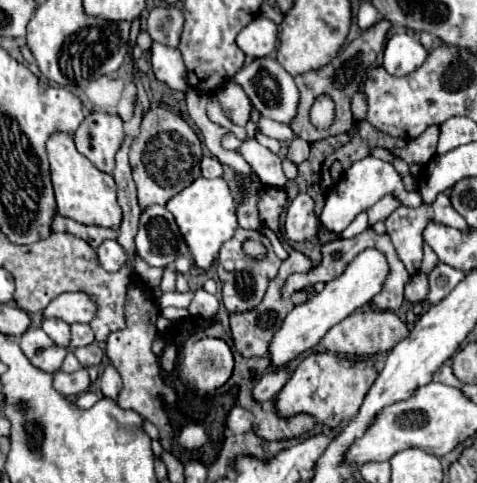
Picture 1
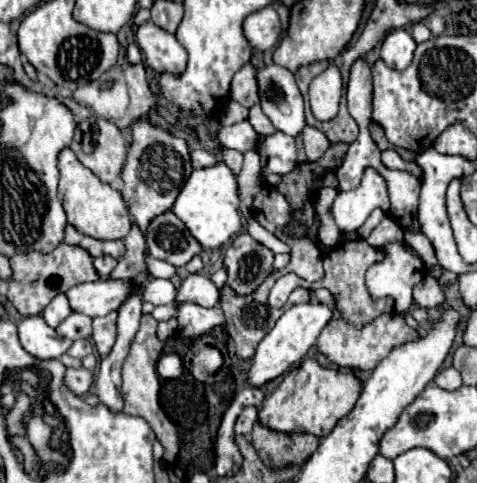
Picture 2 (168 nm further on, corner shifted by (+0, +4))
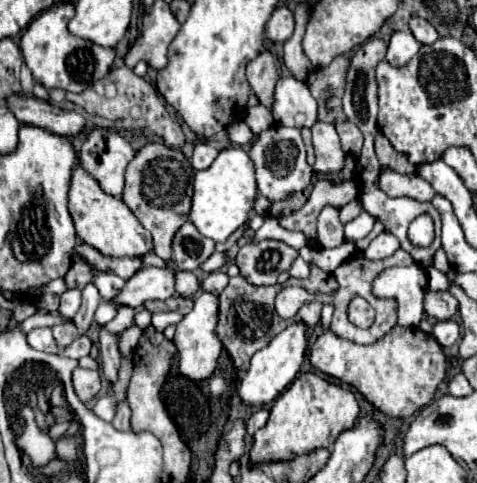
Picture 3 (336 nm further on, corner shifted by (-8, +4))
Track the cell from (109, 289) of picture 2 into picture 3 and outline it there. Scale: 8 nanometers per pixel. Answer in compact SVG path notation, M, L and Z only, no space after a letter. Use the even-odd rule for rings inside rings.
M142 268L124 288L110 300L112 306L140 306L150 300L166 300L174 296L174 272L170 268Z

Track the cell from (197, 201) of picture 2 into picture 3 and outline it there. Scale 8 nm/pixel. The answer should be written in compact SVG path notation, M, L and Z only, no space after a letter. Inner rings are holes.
M230 146L218 154L218 158L210 168L196 172L192 208L188 216L202 236L212 238L214 242L226 242L234 230L238 230L248 222L250 210L254 208L254 198L256 198L256 178L252 160L242 148Z

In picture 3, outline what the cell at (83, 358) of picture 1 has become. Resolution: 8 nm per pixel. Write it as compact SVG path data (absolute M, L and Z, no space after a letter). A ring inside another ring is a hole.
M82 336L82 338L78 338L76 342L72 342L72 344L64 350L64 356L78 360L78 358L82 358L82 356L88 356L88 354L90 354L90 348L92 348L90 338L88 338L88 336Z

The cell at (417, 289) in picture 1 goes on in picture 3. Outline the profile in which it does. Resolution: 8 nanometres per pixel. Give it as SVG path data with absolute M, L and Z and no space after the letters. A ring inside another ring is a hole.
M428 290L424 298L424 310L434 320L448 320L458 310L458 302L450 292Z

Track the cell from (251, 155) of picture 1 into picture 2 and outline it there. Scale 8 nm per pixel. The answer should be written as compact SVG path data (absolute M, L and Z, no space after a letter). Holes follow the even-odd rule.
M248 120L232 124L232 126L220 126L218 128L218 140L222 146L238 150L238 152L248 152L256 148L258 142L258 134L252 128L252 124Z

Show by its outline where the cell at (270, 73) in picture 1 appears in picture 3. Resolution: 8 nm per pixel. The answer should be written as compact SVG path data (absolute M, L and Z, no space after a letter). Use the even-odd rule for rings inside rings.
M280 76L274 90L272 116L282 126L312 128L316 118L316 100L306 82L294 76Z

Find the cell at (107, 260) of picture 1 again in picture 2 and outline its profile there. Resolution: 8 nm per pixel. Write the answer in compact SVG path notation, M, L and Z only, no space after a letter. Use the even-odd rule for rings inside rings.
M110 256L96 258L96 260L94 260L94 268L96 268L96 272L98 272L100 278L106 278L106 276L110 276L110 272L116 268L116 260L110 258Z

